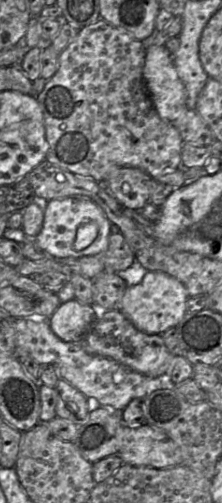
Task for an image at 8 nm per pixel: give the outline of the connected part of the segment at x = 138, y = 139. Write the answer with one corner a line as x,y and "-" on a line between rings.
99,19
97,22
84,26
79,30
75,39
59,53
56,73
47,81
44,89
36,96
44,116
45,135
48,143
47,161
75,175
91,178
97,182
105,181
107,176
118,167
138,168
151,176
151,178
183,168
181,167
181,151
184,142
173,124
159,116
146,89
143,78
145,56
146,47
143,42
137,40
125,29
116,28
103,19

